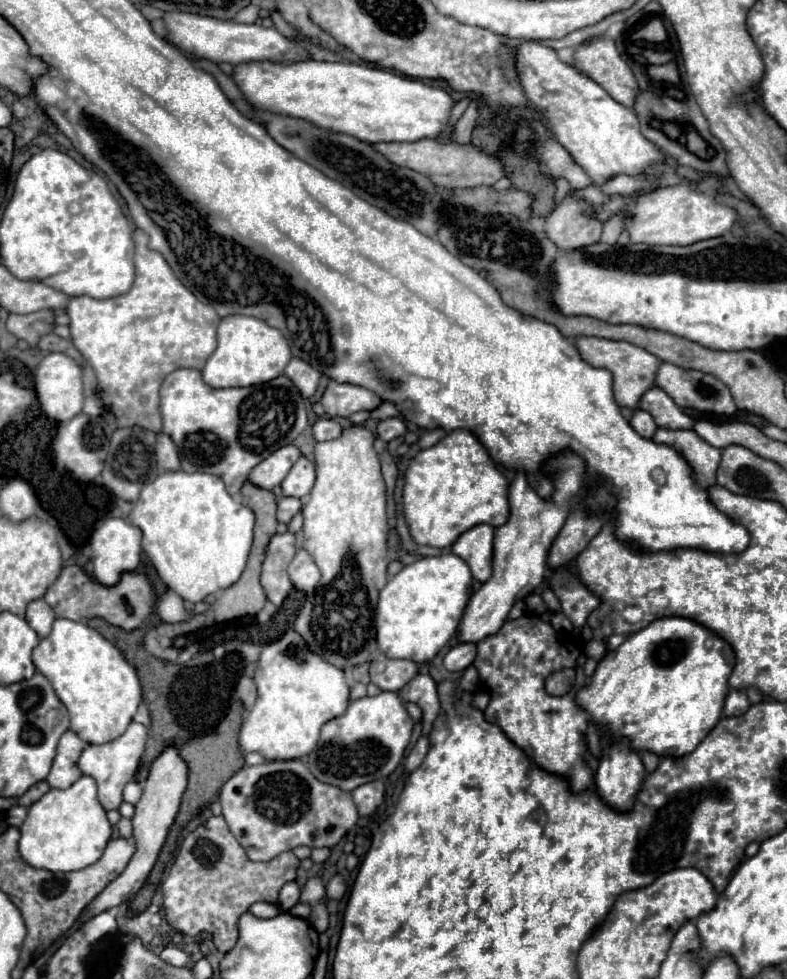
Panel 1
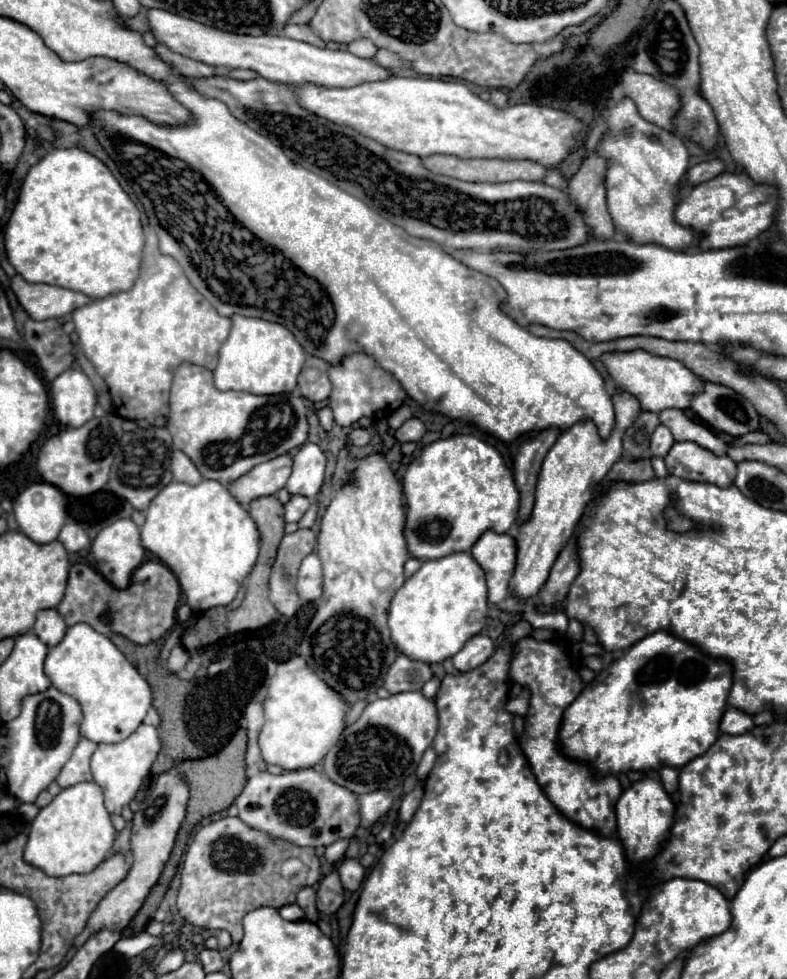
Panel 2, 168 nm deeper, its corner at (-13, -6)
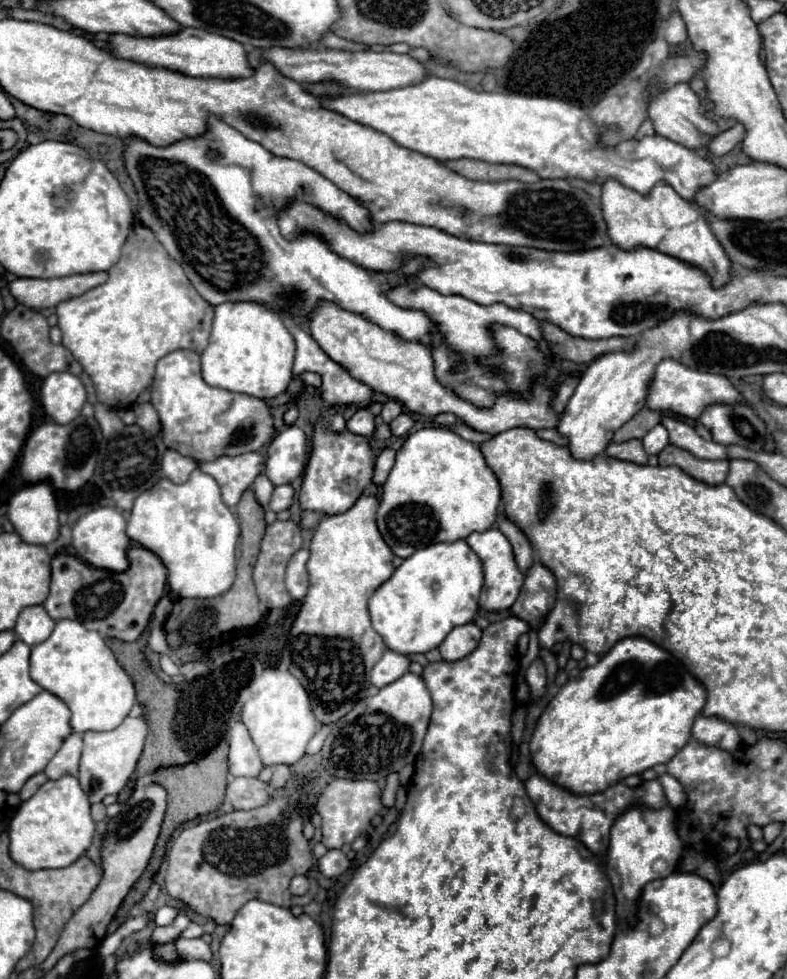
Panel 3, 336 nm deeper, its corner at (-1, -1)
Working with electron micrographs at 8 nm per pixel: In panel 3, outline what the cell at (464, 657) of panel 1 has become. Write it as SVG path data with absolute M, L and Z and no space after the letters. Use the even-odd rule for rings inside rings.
M464 539L428 545L404 559L394 575L370 597L368 611L372 627L382 635L388 649L400 655L428 653L444 641L438 647L442 659L450 663L460 661L478 647L482 637L482 629L470 623L478 611L482 583L480 559L472 555L472 549Z

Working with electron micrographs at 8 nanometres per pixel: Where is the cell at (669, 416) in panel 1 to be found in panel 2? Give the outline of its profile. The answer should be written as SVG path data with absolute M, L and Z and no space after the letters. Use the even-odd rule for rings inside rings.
M664 410L664 412L660 412L660 422L670 428L672 436L676 438L676 442L694 442L694 444L710 450L716 456L724 456L726 454L724 448L728 448L728 446L726 446L724 440L720 440L706 426L690 420L680 410Z

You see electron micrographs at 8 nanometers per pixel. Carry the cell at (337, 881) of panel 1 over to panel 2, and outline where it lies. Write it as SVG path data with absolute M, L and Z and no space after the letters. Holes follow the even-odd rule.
M346 858L340 868L338 868L338 874L340 874L340 880L342 880L342 886L350 892L356 892L364 880L364 866L356 860L356 858Z

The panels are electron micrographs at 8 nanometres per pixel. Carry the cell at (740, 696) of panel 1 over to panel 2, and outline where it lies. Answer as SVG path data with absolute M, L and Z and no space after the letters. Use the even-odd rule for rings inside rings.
M728 708L724 714L722 714L722 720L720 720L720 732L728 732L728 734L744 734L748 730L754 728L754 722L752 722L752 716L744 714L742 710L736 710L736 708Z

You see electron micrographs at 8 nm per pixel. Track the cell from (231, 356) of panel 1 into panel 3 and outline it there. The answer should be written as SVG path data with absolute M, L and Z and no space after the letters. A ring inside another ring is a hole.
M222 303L216 307L210 343L202 353L202 377L212 387L272 399L292 381L294 337L278 315L258 303Z

